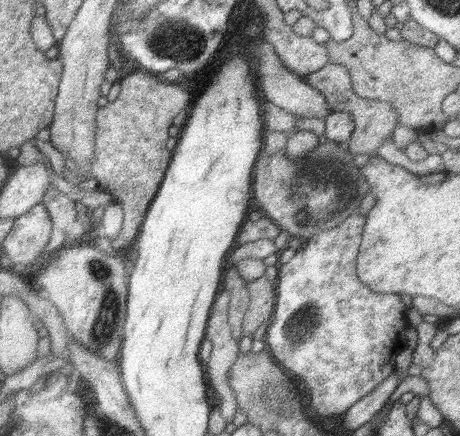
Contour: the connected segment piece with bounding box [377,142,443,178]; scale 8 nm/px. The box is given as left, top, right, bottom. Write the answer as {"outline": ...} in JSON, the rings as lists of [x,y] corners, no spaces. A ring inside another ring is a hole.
{"outline":[[[387,142],[385,146],[381,146],[377,150],[377,156],[387,160],[389,164],[397,164],[397,166],[403,166],[407,172],[411,174],[417,174],[417,176],[427,176],[427,174],[435,174],[435,172],[443,172],[443,160],[441,156],[437,156],[435,152],[431,152],[423,162],[409,162],[409,158],[405,156],[405,152],[401,152],[399,148],[395,148],[393,142]]]}

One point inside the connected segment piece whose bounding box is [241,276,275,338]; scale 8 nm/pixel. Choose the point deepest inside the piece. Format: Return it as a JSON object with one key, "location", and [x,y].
{"location":[261,300]}

